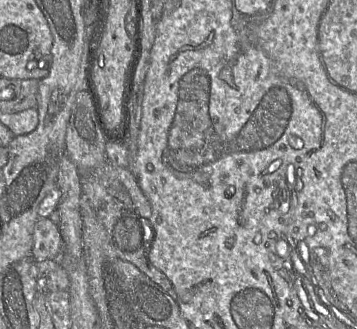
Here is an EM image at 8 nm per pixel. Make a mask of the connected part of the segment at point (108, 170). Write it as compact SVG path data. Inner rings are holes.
M108 160L95 168L78 169L78 172L83 199L94 208L118 258L134 264L176 300L176 292L171 281L162 271L154 267L148 258L154 239L154 230L149 221L152 207L135 175L130 169L117 166Z

